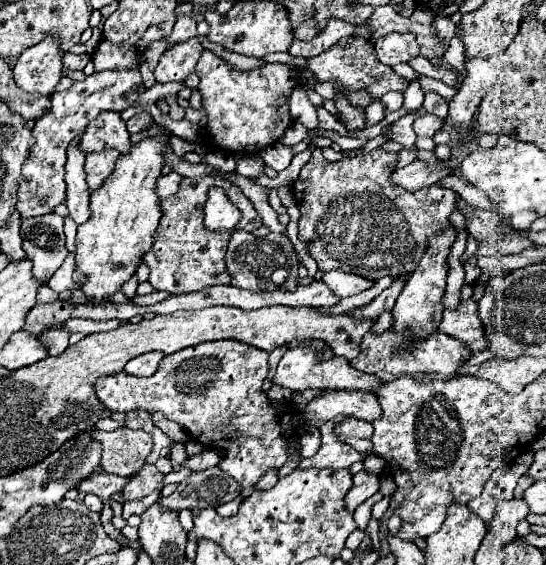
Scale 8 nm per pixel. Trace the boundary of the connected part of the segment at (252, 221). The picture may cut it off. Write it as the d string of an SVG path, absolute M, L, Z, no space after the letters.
M199 176L199 178L183 178L179 191L161 201L162 217L157 226L155 242L151 250L145 254L145 264L151 268L149 282L155 290L165 290L169 294L187 294L187 292L197 292L207 286L215 284L229 284L229 276L219 276L225 274L225 250L229 242L229 234L225 232L213 232L203 226L203 208L207 202L209 188L219 186L225 190L227 198L239 208L243 220L239 222L239 228L253 232L257 230L263 222L259 214L255 212L253 204L249 198L243 196L243 192L233 186L231 182L223 180L221 176Z

